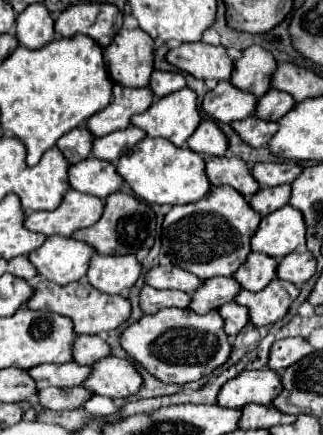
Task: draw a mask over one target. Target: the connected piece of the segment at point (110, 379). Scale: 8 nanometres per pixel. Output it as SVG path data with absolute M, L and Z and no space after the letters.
M106 357L98 359L98 363L92 363L90 377L82 385L94 395L106 395L112 399L130 397L140 389L142 377L128 359Z

